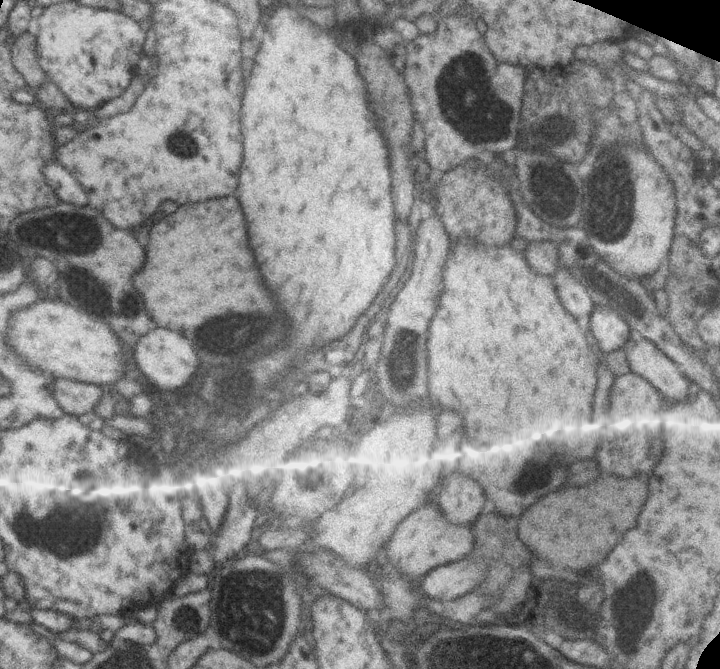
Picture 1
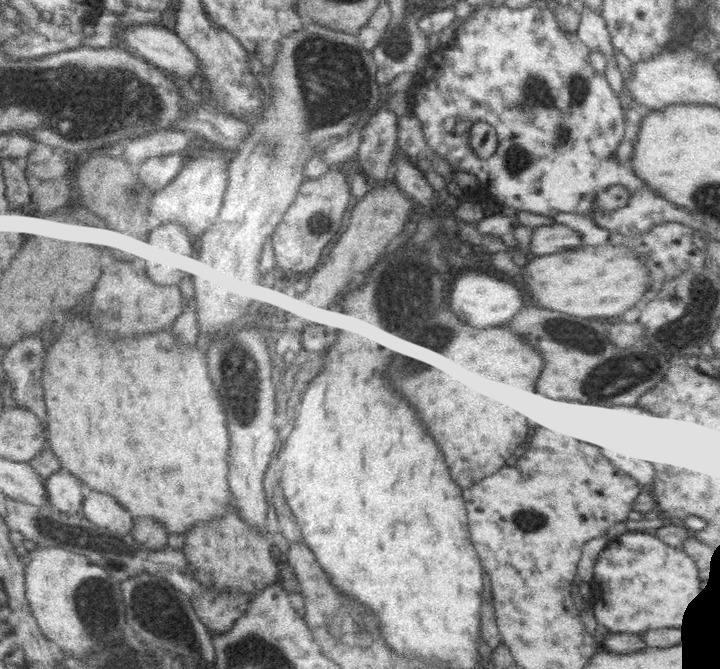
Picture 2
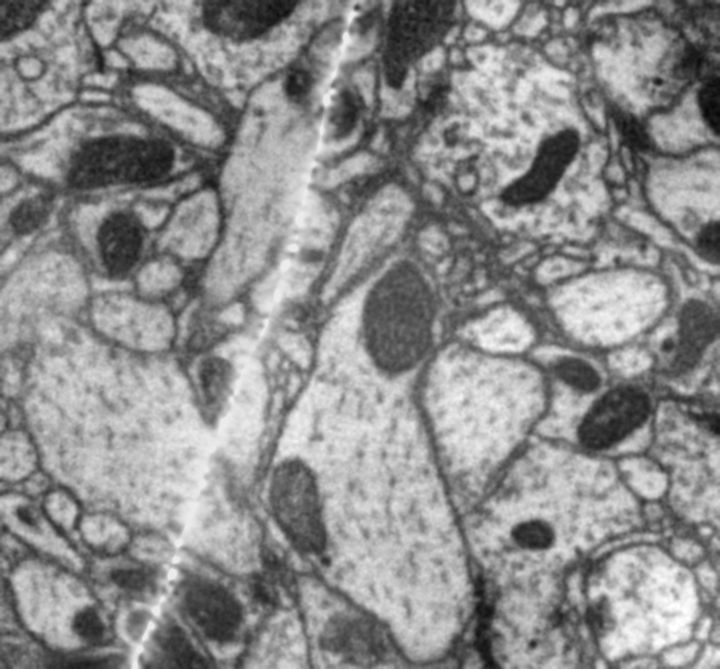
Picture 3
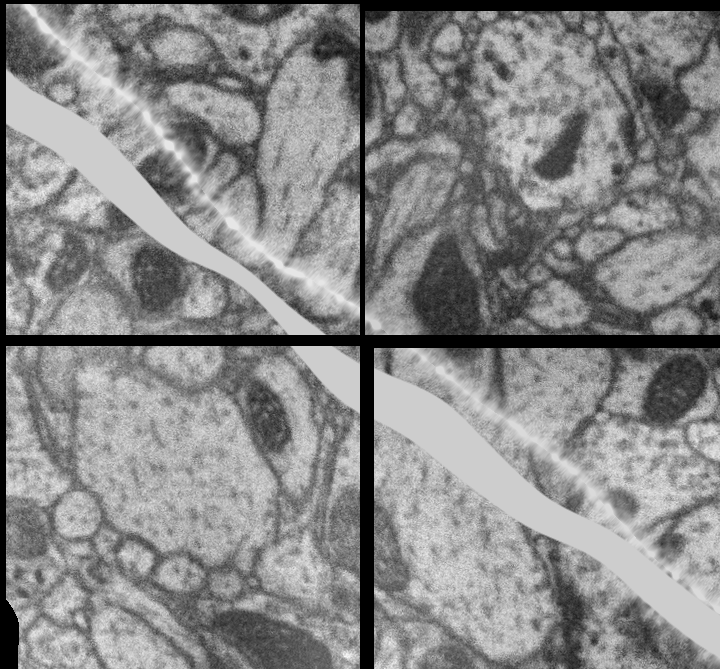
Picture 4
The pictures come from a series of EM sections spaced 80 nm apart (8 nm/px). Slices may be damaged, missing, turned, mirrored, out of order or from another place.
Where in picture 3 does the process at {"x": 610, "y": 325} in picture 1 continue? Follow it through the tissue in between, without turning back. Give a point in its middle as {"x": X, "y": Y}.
{"x": 65, "y": 511}

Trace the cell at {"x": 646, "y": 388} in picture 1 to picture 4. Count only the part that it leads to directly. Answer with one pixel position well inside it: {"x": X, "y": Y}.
{"x": 78, "y": 516}

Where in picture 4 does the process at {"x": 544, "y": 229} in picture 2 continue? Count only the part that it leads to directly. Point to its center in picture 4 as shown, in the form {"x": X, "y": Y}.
{"x": 594, "y": 243}

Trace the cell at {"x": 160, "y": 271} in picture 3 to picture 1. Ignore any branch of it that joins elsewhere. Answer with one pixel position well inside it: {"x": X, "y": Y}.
{"x": 461, "y": 499}

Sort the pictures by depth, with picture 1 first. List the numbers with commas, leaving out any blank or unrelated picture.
1, 2, 3, 4

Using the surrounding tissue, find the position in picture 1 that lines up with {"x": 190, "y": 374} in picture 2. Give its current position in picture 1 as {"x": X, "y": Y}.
{"x": 448, "y": 397}

